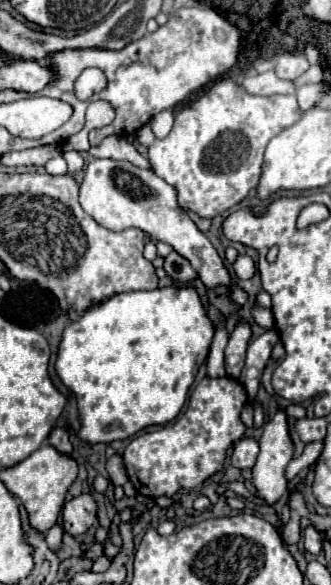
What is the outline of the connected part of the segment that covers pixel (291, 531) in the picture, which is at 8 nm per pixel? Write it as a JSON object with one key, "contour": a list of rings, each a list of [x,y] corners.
{"contour":[[[292,519],[284,525],[282,529],[282,541],[286,545],[294,545],[300,541],[300,521],[298,523],[292,523]]]}

